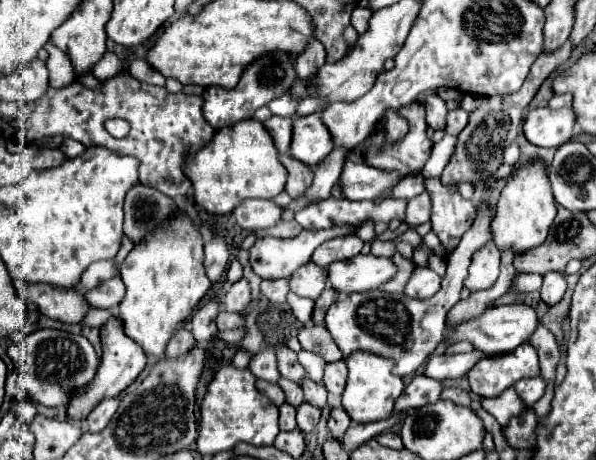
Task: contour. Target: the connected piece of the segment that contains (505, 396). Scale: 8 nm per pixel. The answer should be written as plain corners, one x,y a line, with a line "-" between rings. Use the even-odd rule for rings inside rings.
515,387
505,389
497,397
483,399
481,405
483,405
485,411
489,411
499,421
501,427
505,427
511,421
511,417
521,417
527,411
527,405
521,401
521,397
517,395

